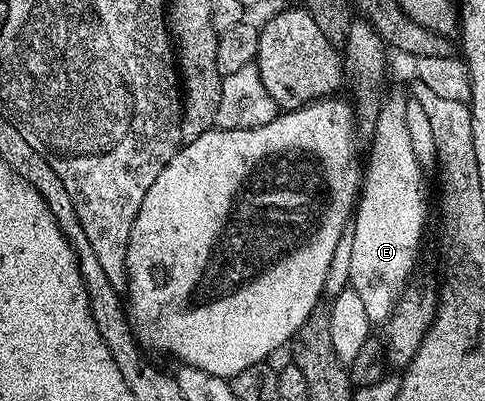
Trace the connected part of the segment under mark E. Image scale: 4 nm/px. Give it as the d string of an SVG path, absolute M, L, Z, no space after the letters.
M389 52L384 58L387 76L392 77L393 85L388 94L380 101L380 110L376 113L376 126L372 129L372 155L366 159L366 176L363 178L360 195L350 222L350 232L354 235L354 247L350 258L351 289L358 291L362 304L366 306L366 315L373 326L380 327L387 322L396 309L396 305L409 288L408 279L416 265L416 256L420 253L420 240L424 237L424 224L428 221L428 193L424 190L425 166L414 155L414 146L410 144L410 131L406 128L406 107L410 100L412 82L417 80L416 60L402 52Z

